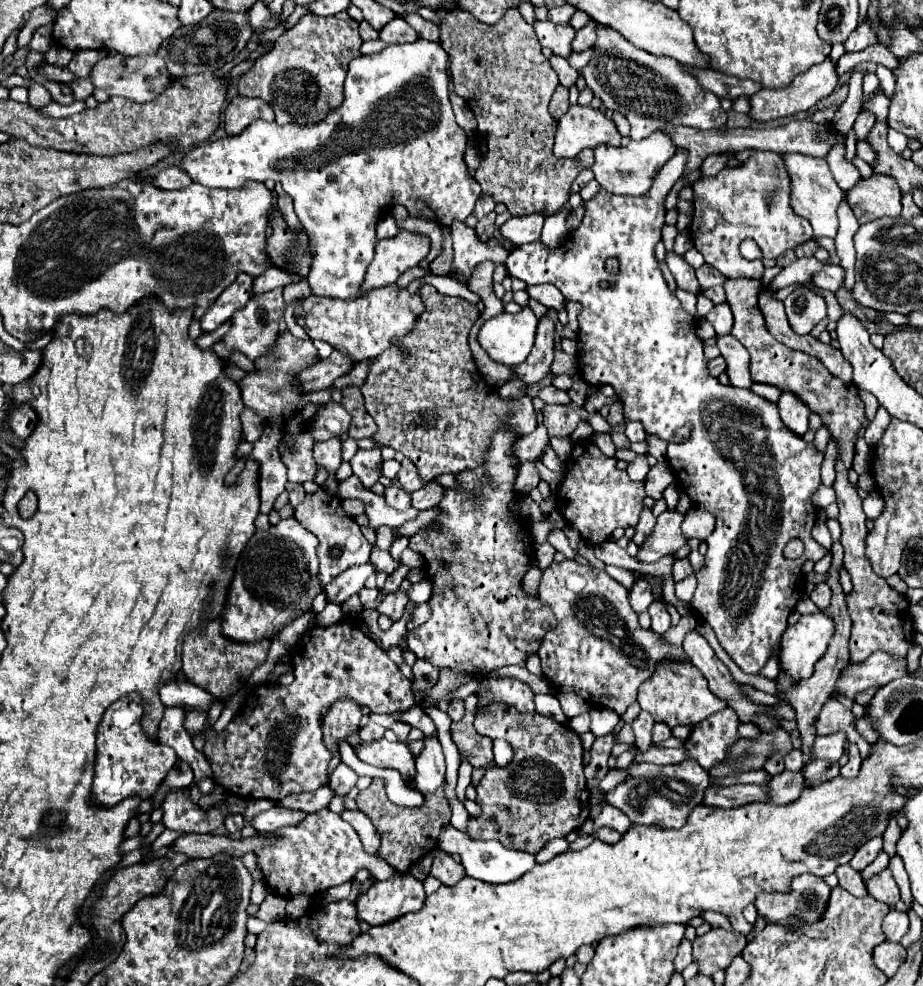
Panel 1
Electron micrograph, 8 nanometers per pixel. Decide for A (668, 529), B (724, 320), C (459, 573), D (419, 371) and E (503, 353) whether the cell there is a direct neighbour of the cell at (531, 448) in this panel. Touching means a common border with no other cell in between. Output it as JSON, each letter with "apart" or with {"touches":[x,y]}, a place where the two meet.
{"A":"apart","B":"apart","C":{"touches":[514,452]},"D":{"touches":[528,432]},"E":"apart"}

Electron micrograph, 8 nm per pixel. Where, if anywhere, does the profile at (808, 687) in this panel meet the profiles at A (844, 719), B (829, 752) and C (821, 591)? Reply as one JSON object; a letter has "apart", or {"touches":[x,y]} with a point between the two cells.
{"A":{"touches":[819,714]},"B":{"touches":[812,748]},"C":{"touches":[831,594]}}

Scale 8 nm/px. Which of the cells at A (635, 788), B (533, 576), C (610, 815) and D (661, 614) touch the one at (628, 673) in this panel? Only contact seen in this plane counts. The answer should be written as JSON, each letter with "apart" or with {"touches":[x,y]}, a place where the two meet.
{"A":"apart","B":{"touches":[539,582]},"C":"apart","D":{"touches":[655,632]}}

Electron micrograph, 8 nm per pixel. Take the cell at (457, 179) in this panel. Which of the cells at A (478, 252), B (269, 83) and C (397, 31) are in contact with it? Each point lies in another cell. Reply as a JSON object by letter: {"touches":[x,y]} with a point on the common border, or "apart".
{"A":{"touches":[457,220]},"B":{"touches":[331,109]},"C":{"touches":[403,42]}}

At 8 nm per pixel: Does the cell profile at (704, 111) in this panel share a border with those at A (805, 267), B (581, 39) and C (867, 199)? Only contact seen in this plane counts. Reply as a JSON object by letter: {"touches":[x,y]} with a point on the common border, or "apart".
{"A":"apart","B":{"touches":[596,37]},"C":"apart"}

